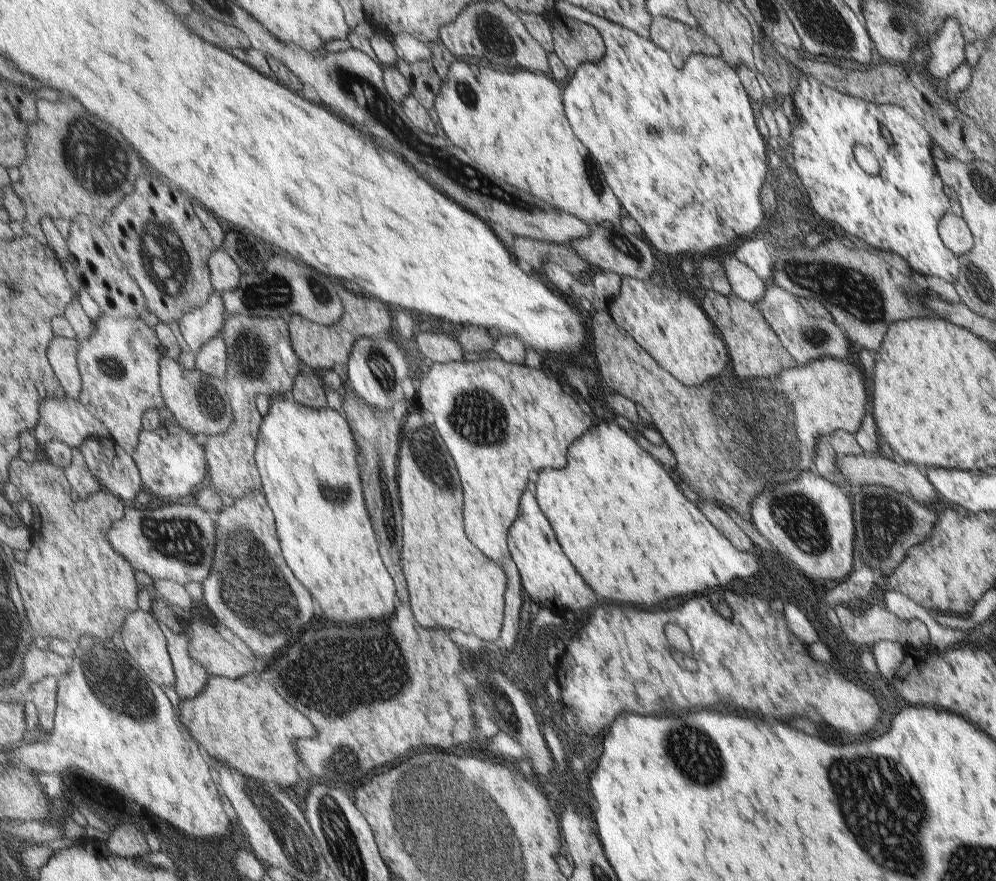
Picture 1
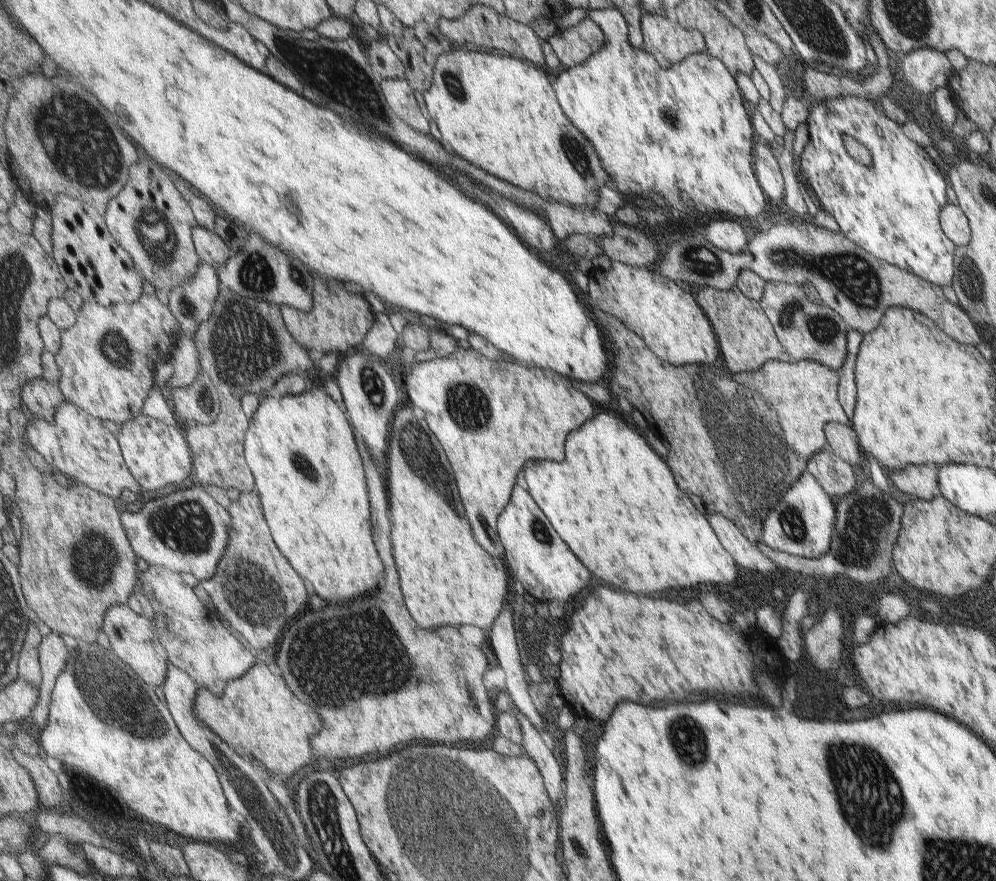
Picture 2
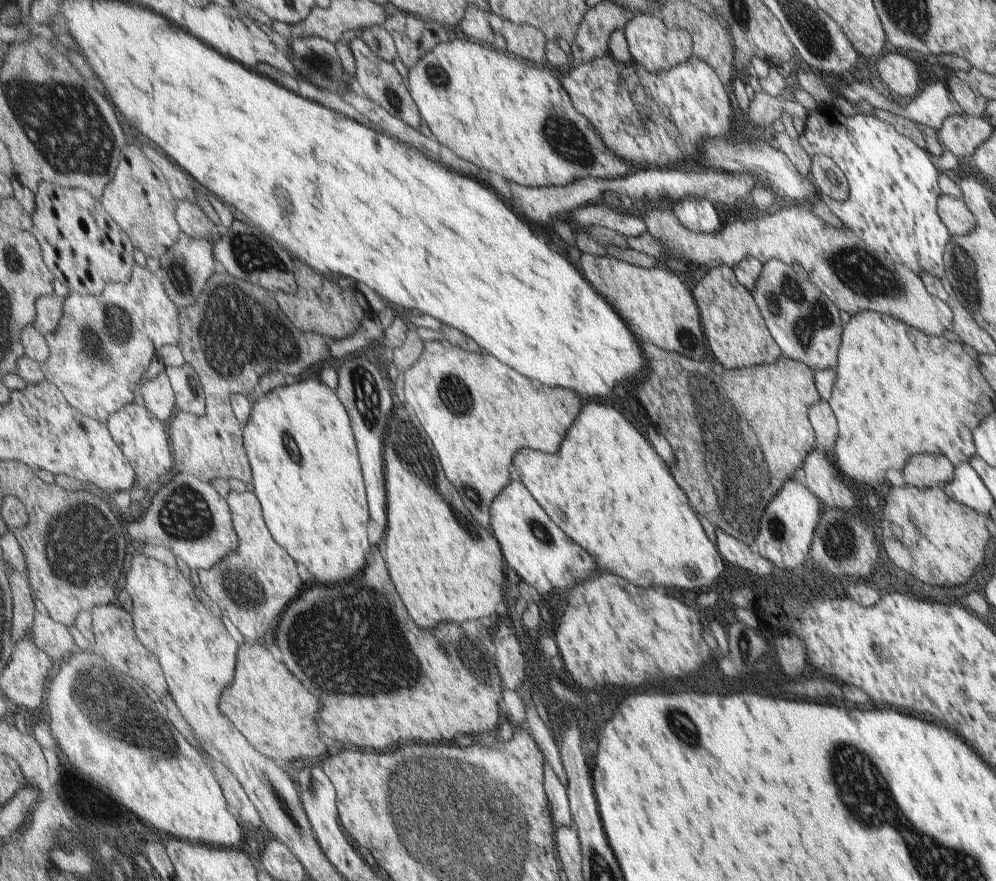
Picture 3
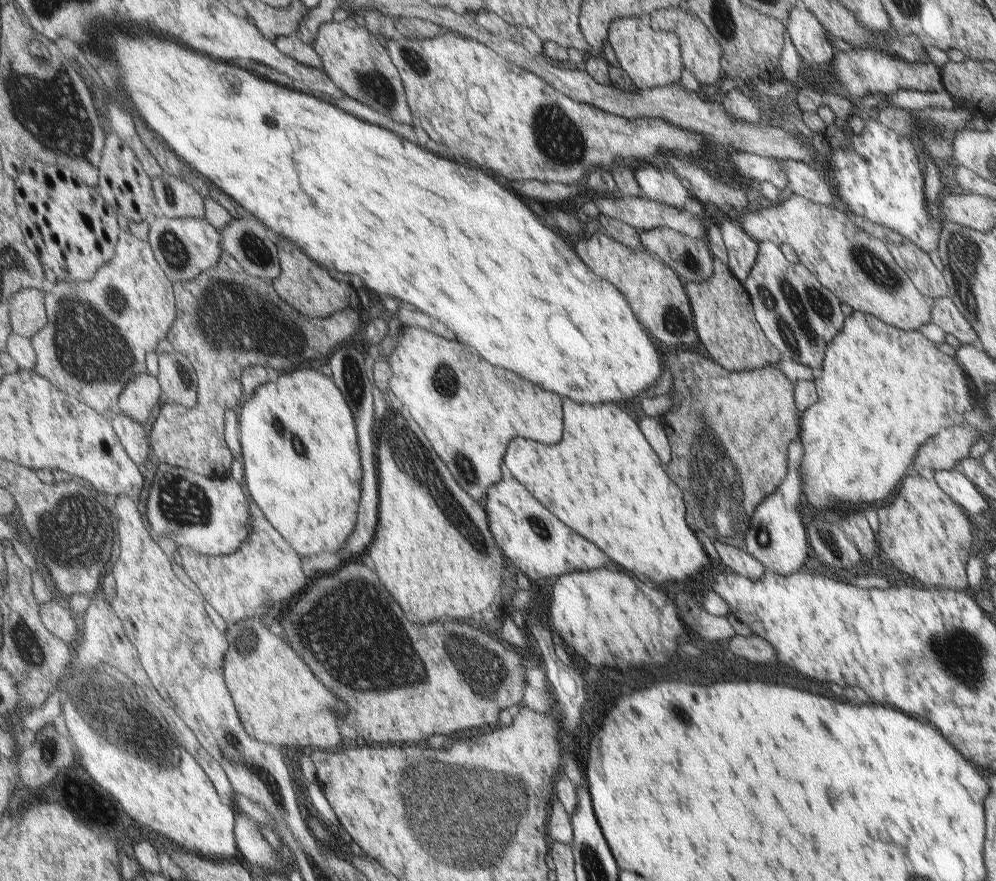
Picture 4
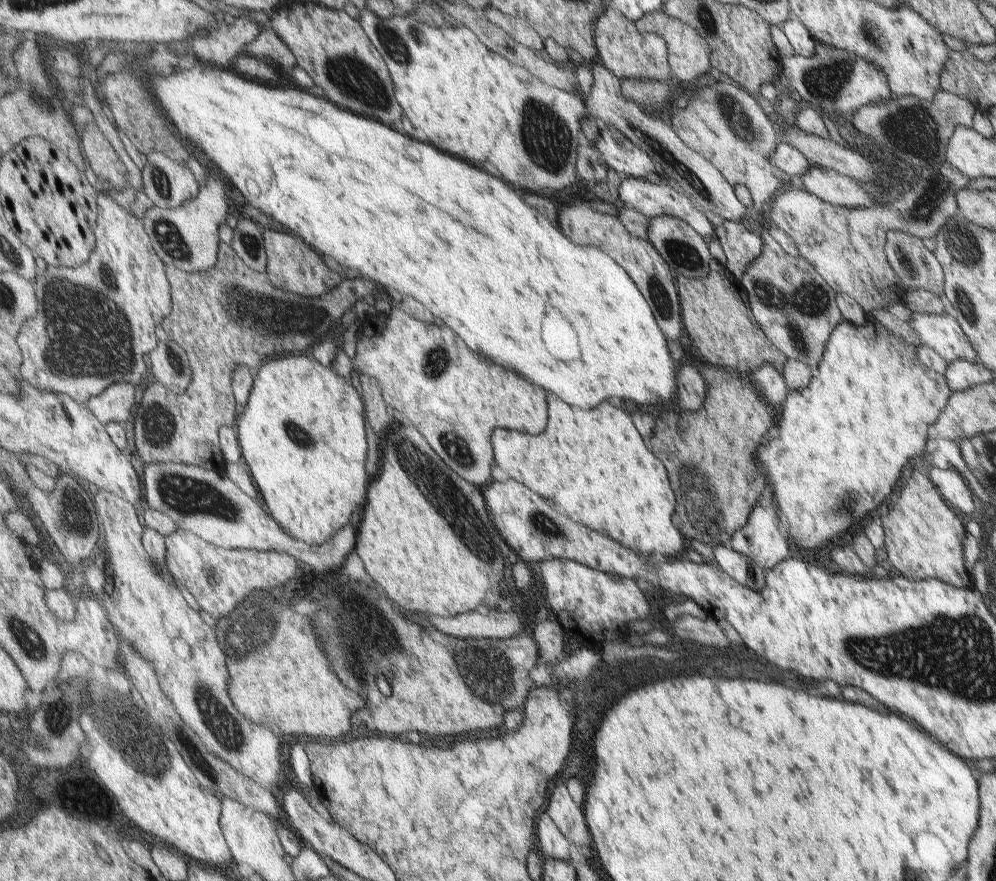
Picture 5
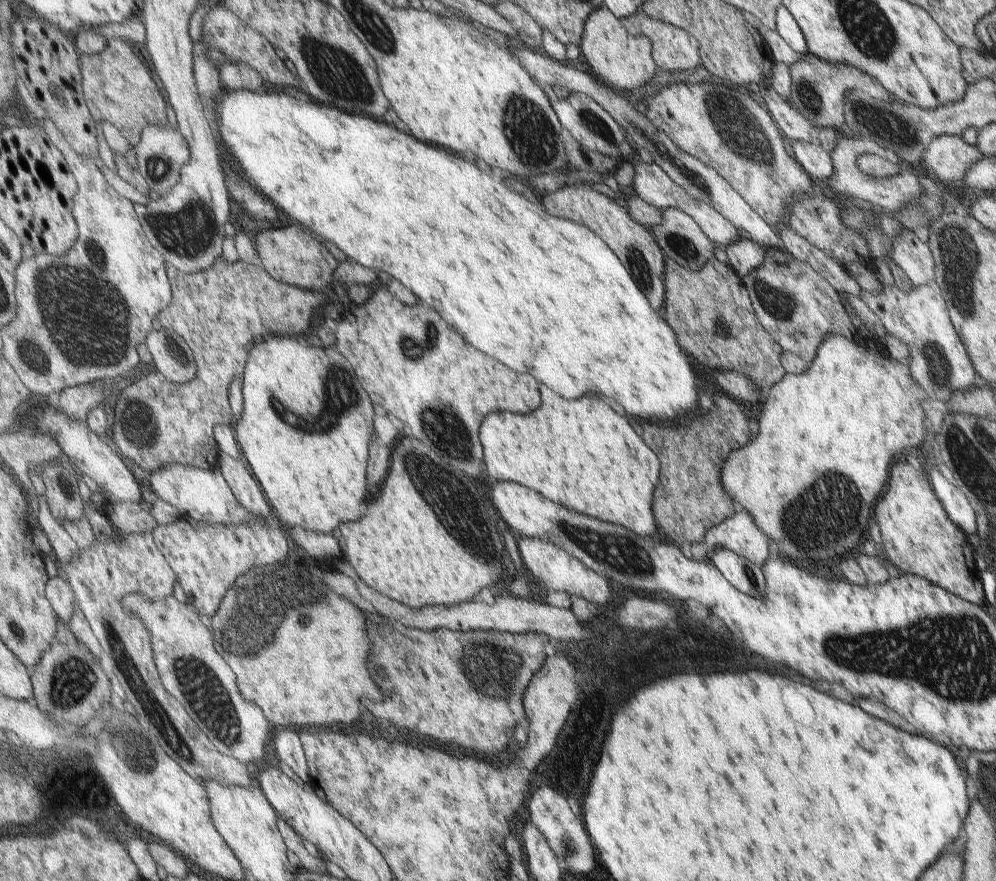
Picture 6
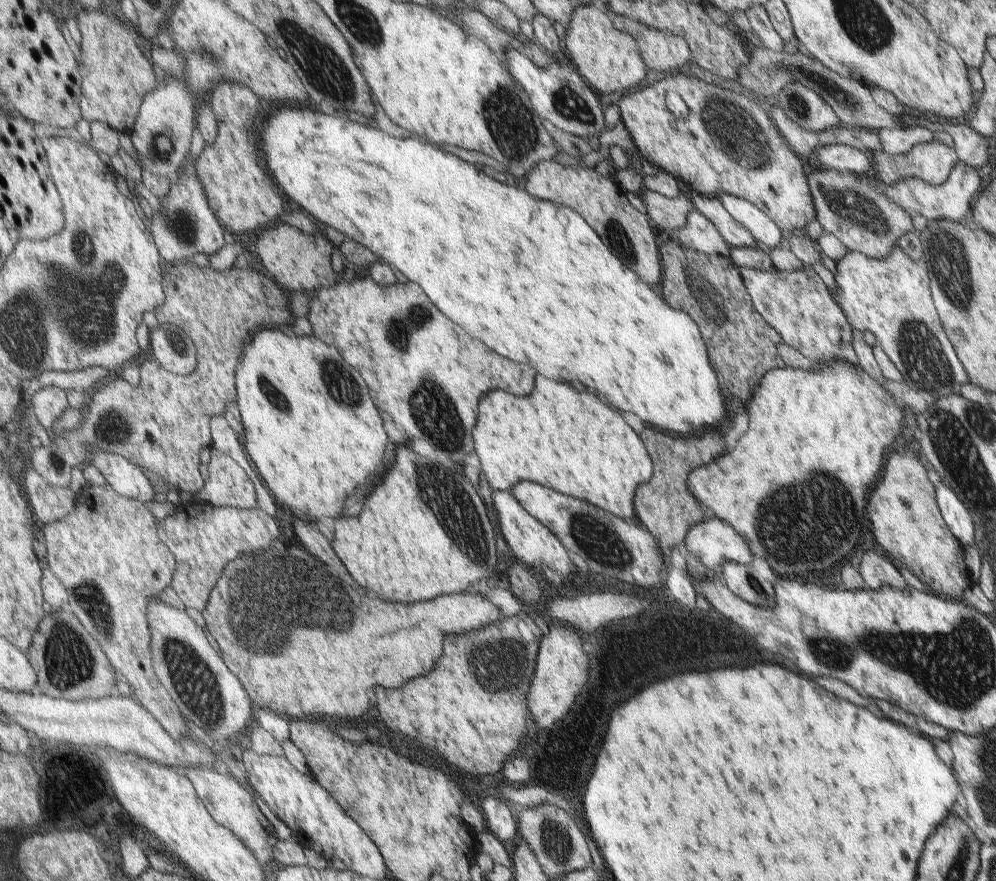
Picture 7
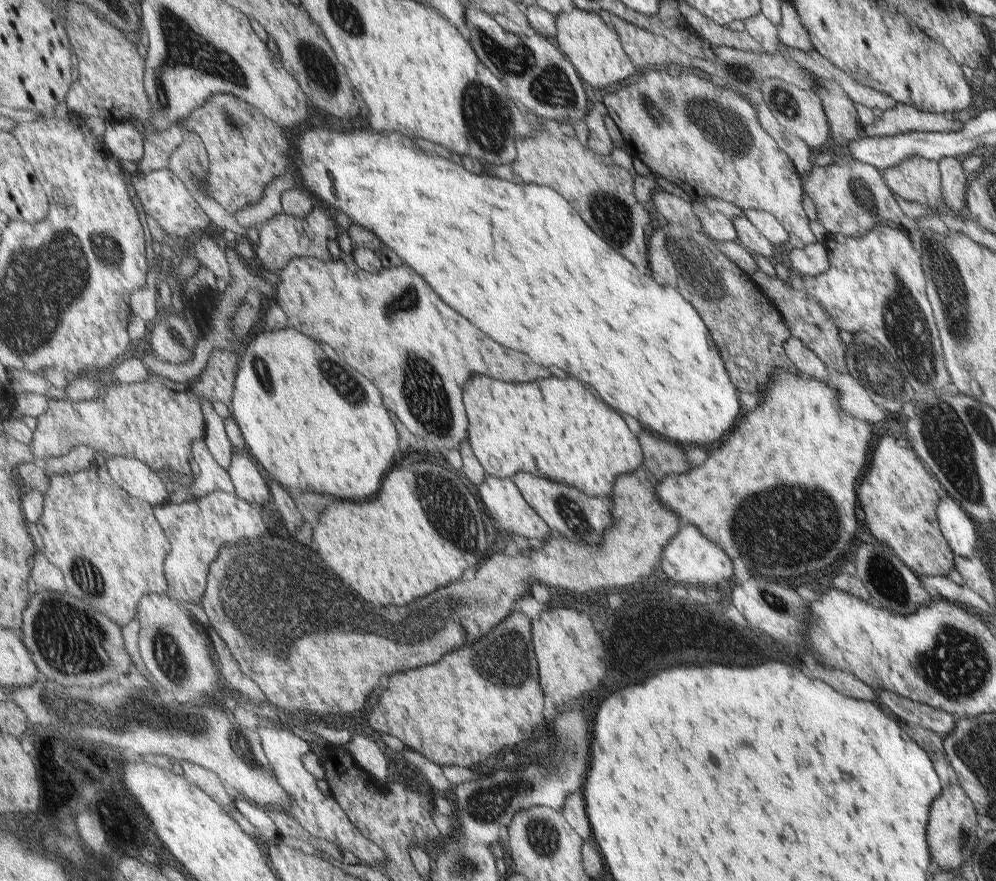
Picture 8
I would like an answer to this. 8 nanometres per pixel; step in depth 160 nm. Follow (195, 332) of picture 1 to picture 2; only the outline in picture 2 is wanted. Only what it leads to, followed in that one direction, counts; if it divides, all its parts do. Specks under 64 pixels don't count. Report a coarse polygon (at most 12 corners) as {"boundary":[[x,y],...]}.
{"boundary":[[201,259],[195,278],[168,296],[182,334],[197,332],[215,310],[221,283]]}

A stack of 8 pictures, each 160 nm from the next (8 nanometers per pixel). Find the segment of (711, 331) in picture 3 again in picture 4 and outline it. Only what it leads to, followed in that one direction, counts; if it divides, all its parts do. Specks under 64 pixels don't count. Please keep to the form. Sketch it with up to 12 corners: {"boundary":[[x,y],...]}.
{"boundary":[[725,260],[687,282],[699,340],[728,371],[784,361]]}

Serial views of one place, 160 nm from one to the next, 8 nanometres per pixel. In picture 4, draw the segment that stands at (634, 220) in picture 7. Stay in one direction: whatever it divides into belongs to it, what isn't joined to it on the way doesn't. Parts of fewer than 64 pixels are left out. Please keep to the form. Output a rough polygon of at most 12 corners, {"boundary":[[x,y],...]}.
{"boundary":[[602,229],[575,250],[665,348],[697,342],[675,271]]}

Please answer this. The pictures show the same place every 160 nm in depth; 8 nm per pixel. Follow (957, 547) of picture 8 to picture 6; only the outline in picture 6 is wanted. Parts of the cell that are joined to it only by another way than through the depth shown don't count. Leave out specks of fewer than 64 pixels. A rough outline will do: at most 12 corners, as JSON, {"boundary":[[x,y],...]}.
{"boundary":[[936,467],[931,488],[947,514],[967,534],[976,532],[976,516],[967,498]]}

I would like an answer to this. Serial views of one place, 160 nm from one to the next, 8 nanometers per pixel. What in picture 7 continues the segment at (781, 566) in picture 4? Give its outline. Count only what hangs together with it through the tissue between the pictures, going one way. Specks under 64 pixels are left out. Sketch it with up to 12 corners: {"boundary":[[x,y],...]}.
{"boundary":[[715,516],[694,525],[681,549],[710,574],[725,561],[749,565],[746,540]]}

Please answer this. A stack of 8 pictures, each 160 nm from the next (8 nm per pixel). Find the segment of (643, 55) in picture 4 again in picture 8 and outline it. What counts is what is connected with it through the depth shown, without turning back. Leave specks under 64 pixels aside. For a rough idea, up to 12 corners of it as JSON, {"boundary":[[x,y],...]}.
{"boundary":[[559,13],[554,41],[589,86],[635,72],[598,13]]}

